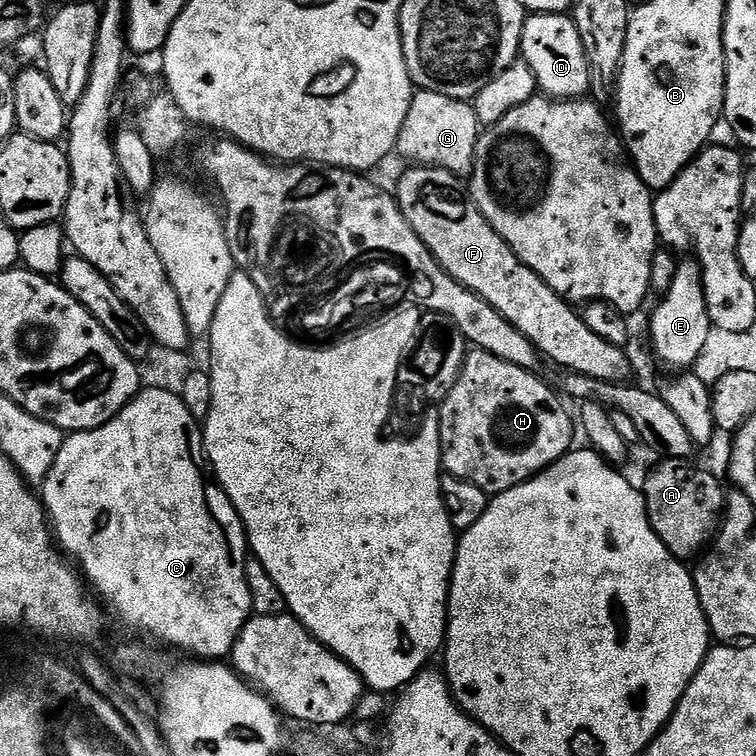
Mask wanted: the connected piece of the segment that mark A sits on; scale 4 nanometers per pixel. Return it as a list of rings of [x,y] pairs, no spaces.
[[[666,458],[660,464],[642,484],[648,520],[667,549],[687,561],[705,547],[708,534],[717,527],[726,503],[726,490],[712,473],[692,465],[691,461]]]

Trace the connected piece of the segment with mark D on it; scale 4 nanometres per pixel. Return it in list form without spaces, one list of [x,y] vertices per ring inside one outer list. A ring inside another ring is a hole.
[[[555,12],[529,15],[524,21],[520,39],[520,56],[523,63],[534,70],[536,87],[543,95],[554,100],[574,100],[588,92],[590,70],[586,50],[582,50],[582,38],[578,38],[571,15]]]

